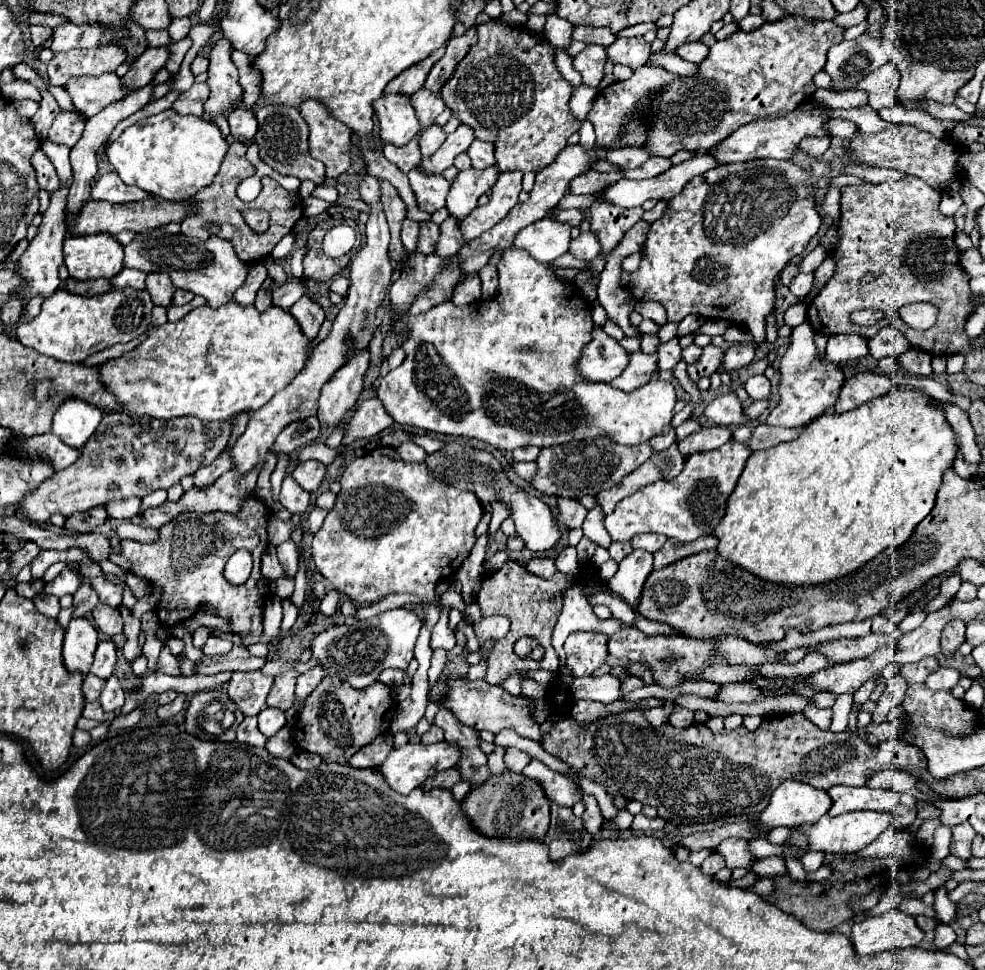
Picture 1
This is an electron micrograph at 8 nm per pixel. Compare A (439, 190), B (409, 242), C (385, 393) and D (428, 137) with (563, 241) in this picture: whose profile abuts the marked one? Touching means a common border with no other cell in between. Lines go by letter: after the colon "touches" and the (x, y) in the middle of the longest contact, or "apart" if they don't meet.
A: apart
B: apart
C: touches (531, 254)
D: apart

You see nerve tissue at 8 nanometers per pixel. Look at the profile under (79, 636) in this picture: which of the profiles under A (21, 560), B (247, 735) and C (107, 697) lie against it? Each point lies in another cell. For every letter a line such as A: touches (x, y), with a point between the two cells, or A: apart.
A: apart
B: apart
C: apart

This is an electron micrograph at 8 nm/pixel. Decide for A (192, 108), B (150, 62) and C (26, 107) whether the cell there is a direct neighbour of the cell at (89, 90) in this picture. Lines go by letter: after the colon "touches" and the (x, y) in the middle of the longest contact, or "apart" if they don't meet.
A: apart
B: touches (125, 85)
C: apart

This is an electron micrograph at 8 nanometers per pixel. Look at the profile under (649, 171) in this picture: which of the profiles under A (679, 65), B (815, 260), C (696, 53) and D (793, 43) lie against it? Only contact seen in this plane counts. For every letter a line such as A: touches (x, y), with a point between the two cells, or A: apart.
A: apart
B: apart
C: apart
D: touches (661, 156)

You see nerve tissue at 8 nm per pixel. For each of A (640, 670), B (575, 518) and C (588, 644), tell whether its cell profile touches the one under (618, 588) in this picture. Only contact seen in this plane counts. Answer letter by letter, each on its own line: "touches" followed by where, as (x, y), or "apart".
A: apart
B: apart
C: apart

